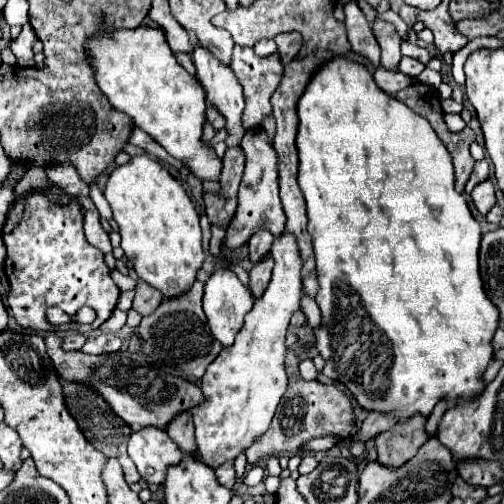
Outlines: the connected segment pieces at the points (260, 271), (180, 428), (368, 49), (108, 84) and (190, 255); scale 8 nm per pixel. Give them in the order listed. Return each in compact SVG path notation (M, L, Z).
M266 256L262 262L254 264L254 268L250 270L250 280L248 280L248 288L252 292L252 298L260 298L270 282L270 274L272 274L272 266L274 266L274 260L272 256Z
M182 412L176 416L170 426L168 426L168 436L184 450L186 456L196 456L198 458L198 446L194 446L194 424L192 424L192 414Z
M350 2L344 6L346 12L346 30L348 30L348 40L352 44L352 50L364 58L368 58L374 66L380 66L380 46L372 34L370 24L366 22L362 10L358 8L356 2Z
M138 26L138 28L114 28L112 32L96 32L92 38L86 38L84 42L84 52L88 60L92 62L94 78L102 94L108 98L110 106L118 112L128 114L134 124L150 134L160 146L166 148L166 152L174 158L180 158L186 162L186 168L190 168L200 180L218 180L222 162L214 154L212 148L208 148L200 136L202 136L202 124L206 122L206 94L196 82L194 76L190 76L174 58L174 52L170 50L166 38L162 36L160 28L152 26Z
M144 154L112 170L104 196L122 236L120 248L134 264L138 278L160 290L164 300L190 290L206 254L202 250L198 212L182 184L154 158Z

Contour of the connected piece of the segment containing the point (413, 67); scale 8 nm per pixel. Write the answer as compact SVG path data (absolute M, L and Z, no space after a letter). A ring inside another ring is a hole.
M402 58L400 60L400 72L408 74L408 76L418 76L426 66L414 58Z

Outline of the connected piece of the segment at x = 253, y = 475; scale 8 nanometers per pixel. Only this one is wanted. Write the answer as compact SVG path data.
M254 465L253 468L246 473L243 482L249 486L255 486L257 483L262 482L264 479L264 470L262 467Z

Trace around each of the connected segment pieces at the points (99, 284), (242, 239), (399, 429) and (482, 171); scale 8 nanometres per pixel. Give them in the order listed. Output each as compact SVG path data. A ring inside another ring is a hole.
M52 186L50 190L34 190L16 200L8 212L2 228L2 240L8 250L4 264L4 274L10 282L8 304L14 320L22 328L42 332L92 332L110 318L120 290L110 278L110 268L104 262L104 254L84 238L78 200L72 198L68 206L60 206L56 202L60 194L66 192L58 186ZM50 306L64 310L72 322L62 326L48 324L46 308ZM82 306L96 310L96 320L92 324L74 322L74 316Z
M248 130L242 140L242 150L246 154L246 170L238 190L238 210L224 238L224 244L232 250L246 244L252 238L252 234L256 234L260 228L270 230L274 236L280 236L286 228L286 214L278 196L278 154L272 142L268 142L266 130Z
M414 416L406 424L398 424L390 428L388 432L382 432L376 436L376 452L378 462L382 466L398 468L406 464L414 454L420 450L420 446L430 438L424 432L426 418Z
M478 160L478 162L474 164L474 170L472 170L468 182L466 182L466 190L464 190L464 192L470 194L476 184L488 180L488 172L490 172L490 170L488 170L488 162L486 162L486 160Z

